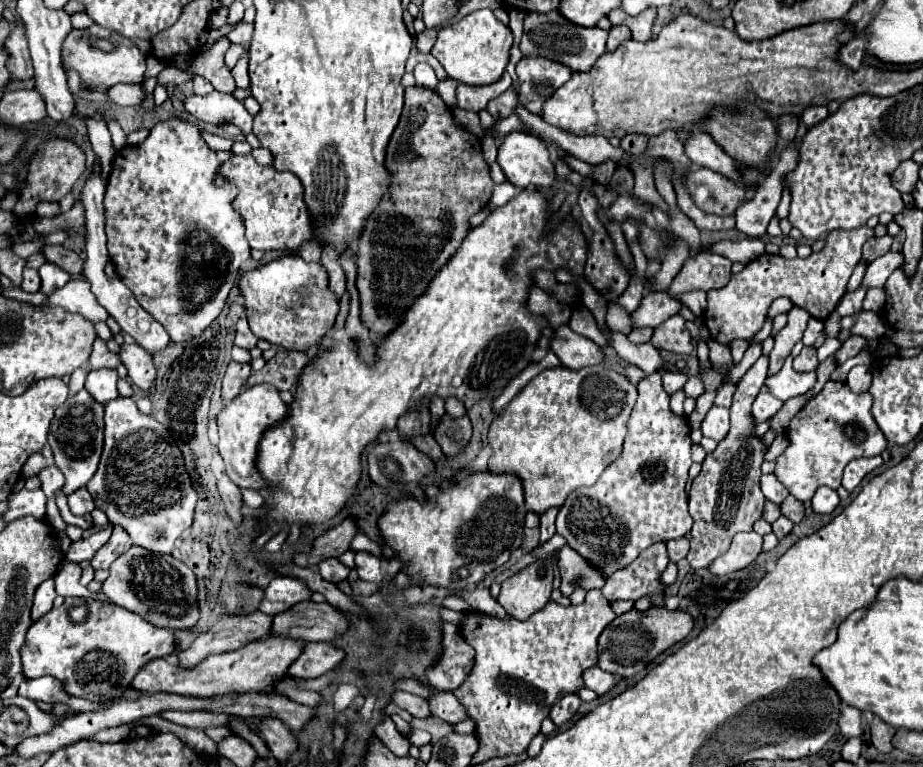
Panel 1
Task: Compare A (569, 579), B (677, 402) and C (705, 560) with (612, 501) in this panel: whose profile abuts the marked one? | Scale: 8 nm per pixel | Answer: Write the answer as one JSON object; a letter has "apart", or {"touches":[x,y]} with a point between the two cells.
{"A":{"touches":[587,559]},"B":{"touches":[672,410]},"C":{"touches":[690,513]}}

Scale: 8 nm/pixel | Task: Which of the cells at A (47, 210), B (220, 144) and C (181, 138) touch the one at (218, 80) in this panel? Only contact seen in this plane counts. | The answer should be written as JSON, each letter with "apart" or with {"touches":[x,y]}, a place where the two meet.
{"A":"apart","B":"apart","C":"apart"}

